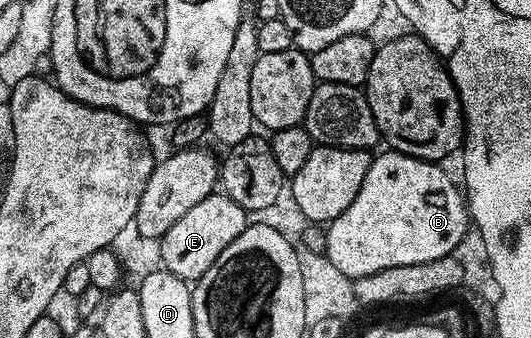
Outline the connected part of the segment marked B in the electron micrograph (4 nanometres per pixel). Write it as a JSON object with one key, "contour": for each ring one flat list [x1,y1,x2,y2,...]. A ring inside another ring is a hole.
{"contour":[[385,152,380,154,379,157,375,156,371,160,368,167,368,175,364,175,364,183,360,187,356,199,352,199,352,204,348,206,348,211,344,211,344,215,340,215,335,221,329,222,325,226,326,247,324,252,326,258,334,264,336,271,340,271,344,276,351,279,357,279,364,275,372,275,376,271,384,271,388,267,404,267,412,263,428,263,432,259,451,256,457,250,458,245,462,242,464,235,472,225,470,211,466,204,463,190,442,170,441,164,433,161,422,161,419,157,409,157,407,153]]}

